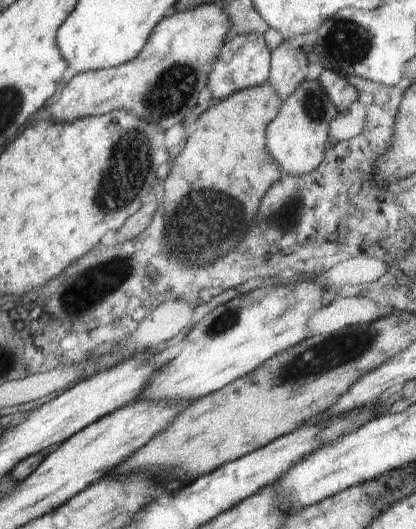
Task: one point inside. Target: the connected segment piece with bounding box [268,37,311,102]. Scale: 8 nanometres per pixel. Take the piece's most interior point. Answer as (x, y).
(289, 66)

